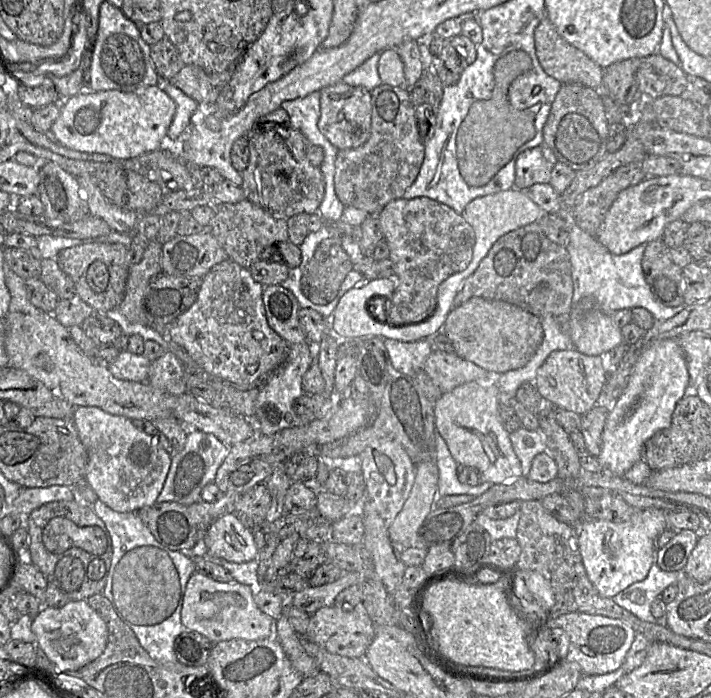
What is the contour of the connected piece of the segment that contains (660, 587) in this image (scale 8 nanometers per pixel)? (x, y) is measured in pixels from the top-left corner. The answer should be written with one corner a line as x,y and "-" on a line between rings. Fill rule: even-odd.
654,562
644,580
633,583
612,599
640,620
660,624
660,620
651,613
651,604
669,585
676,584
682,574
663,571

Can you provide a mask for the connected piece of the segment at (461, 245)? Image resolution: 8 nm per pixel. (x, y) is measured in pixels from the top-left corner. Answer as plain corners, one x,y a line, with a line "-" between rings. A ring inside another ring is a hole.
427,197
390,201
378,214
384,240
393,262
396,288
387,307
379,306
385,323
408,326
429,319
435,312
439,285
450,275
464,270
470,263
475,233
462,214

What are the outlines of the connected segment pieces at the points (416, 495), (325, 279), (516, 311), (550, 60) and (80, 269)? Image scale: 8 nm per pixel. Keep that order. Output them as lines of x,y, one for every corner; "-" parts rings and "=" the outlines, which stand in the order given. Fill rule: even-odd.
435,460
416,465
416,476
401,511
388,522
393,547
403,552
417,543
417,533
427,515
434,509
439,470
=
324,222
317,232
309,232
300,245
301,264
289,270
287,279
280,286
291,291
300,308
311,308
330,320
340,298
351,288
365,282
364,277
354,270
348,254
342,248
340,230
=
472,297
462,305
453,307
442,332
451,340
456,355
491,375
525,366
540,347
544,337
540,317
517,305
481,297
=
546,17
534,31
535,52
544,72
562,84
579,84
601,90
604,69
591,60
585,53
568,44
=
86,243
61,250
55,260
73,281
76,295
93,311
106,314
110,310
119,309
131,266
127,247
120,243

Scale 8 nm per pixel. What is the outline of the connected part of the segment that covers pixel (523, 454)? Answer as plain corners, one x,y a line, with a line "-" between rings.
524,427
510,433
509,438
520,461
522,477
528,477
534,457
546,451
545,439
539,430

